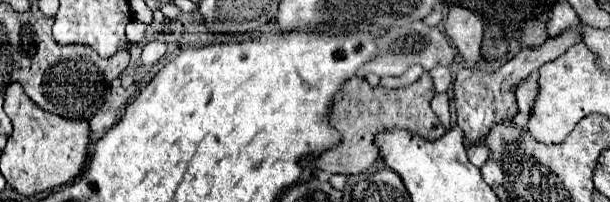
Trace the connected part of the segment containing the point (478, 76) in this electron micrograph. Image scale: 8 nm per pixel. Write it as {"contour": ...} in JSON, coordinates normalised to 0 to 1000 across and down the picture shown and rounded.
{"contour":[[[930,144],[916,183],[900,183],[880,243],[854,243],[838,302],[831,302],[818,351],[789,351],[789,342],[756,342],[746,391],[746,530],[749,530],[749,619],[759,639],[766,708],[789,698],[802,649],[802,619],[838,589],[848,569],[848,500],[841,421],[851,421],[874,342],[884,342],[890,312],[923,272],[939,213],[946,213],[946,144]]]}

